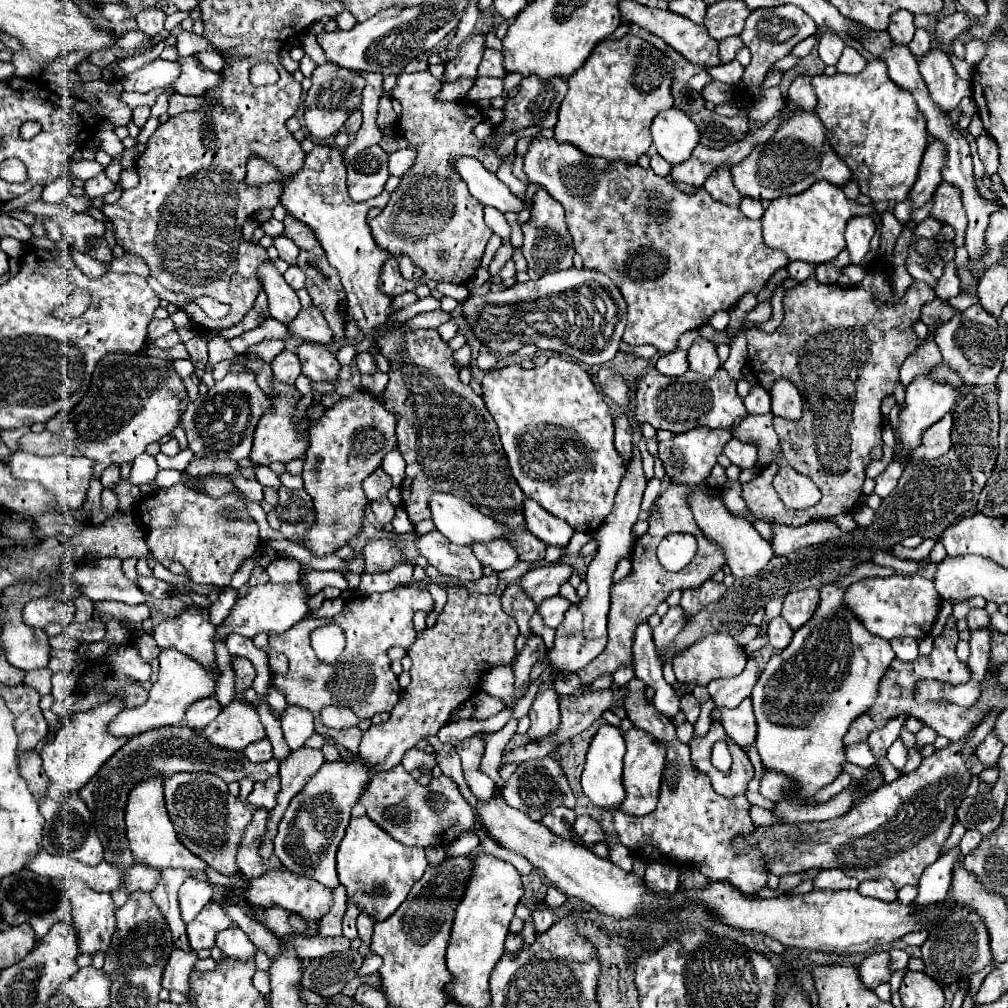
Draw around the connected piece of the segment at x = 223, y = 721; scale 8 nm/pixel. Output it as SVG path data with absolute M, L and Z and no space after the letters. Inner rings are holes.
M233 699L225 709L221 709L219 717L215 717L215 721L201 731L201 735L213 745L241 751L247 745L263 739L265 729L253 703L245 699Z

